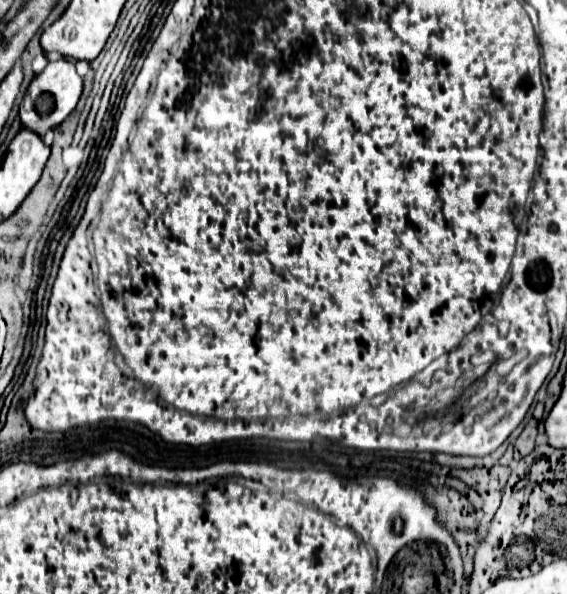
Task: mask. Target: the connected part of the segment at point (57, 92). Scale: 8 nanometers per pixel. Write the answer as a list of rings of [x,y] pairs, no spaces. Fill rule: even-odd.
[[[59,58],[49,62],[47,68],[41,74],[37,74],[27,88],[25,102],[19,106],[21,124],[43,136],[47,130],[59,126],[71,114],[71,110],[79,102],[81,88],[83,88],[83,78],[75,72],[75,64],[71,60]]]

